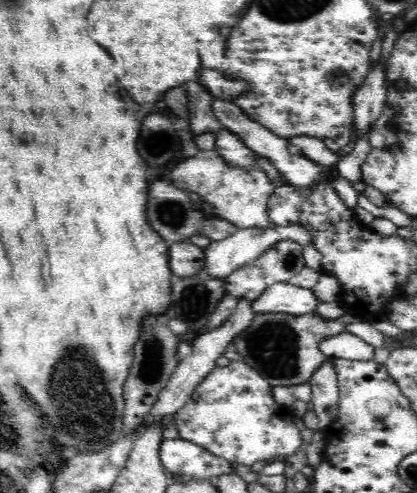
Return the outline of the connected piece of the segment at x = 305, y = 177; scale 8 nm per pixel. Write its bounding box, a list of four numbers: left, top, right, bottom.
[213,98,324,193]

